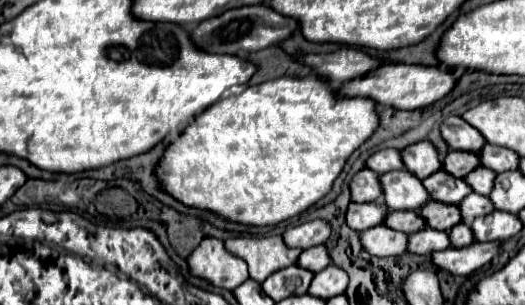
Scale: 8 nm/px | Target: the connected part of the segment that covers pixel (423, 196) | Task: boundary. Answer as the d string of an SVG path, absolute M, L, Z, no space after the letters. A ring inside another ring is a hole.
M389 171L387 175L379 177L385 205L387 209L405 209L405 211L417 211L427 203L427 191L423 191L423 185L415 175L409 171Z

